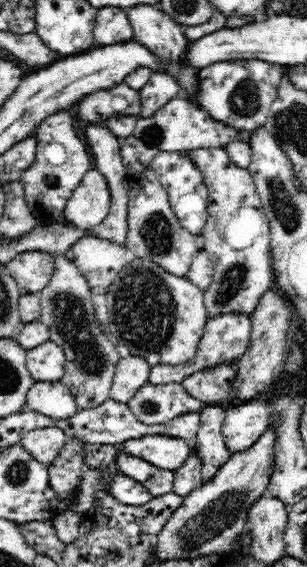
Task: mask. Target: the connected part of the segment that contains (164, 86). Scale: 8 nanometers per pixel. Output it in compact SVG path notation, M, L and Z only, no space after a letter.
M164 71L153 72L139 93L141 106L137 118L150 119L168 100L181 96L180 83Z

